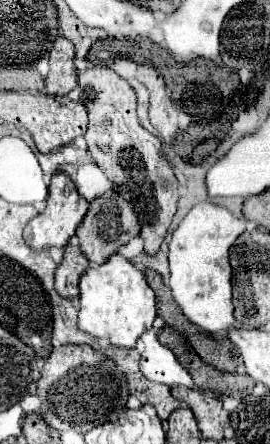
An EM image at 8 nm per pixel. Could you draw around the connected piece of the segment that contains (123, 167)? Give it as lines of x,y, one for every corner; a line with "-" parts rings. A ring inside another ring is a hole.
92,67
78,73
78,85
82,89
80,101
86,105
90,117
86,143
94,163
112,181
116,191
130,193
130,201
142,225
140,235
144,239
144,251
146,255
156,255
176,213
178,181
160,149
160,139
148,133
136,117
134,89
128,85
128,81
124,79
120,81
120,79
122,77
118,77
108,67
-
104,141
106,141
106,149
100,149

